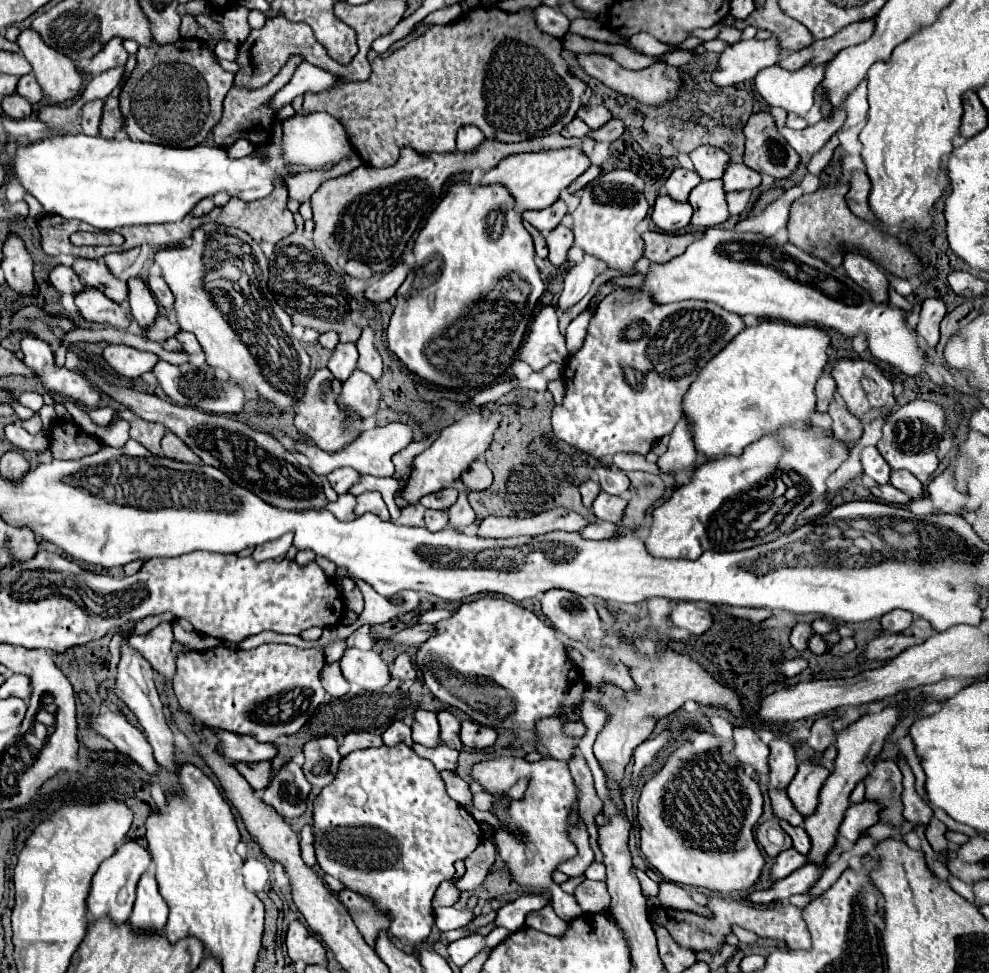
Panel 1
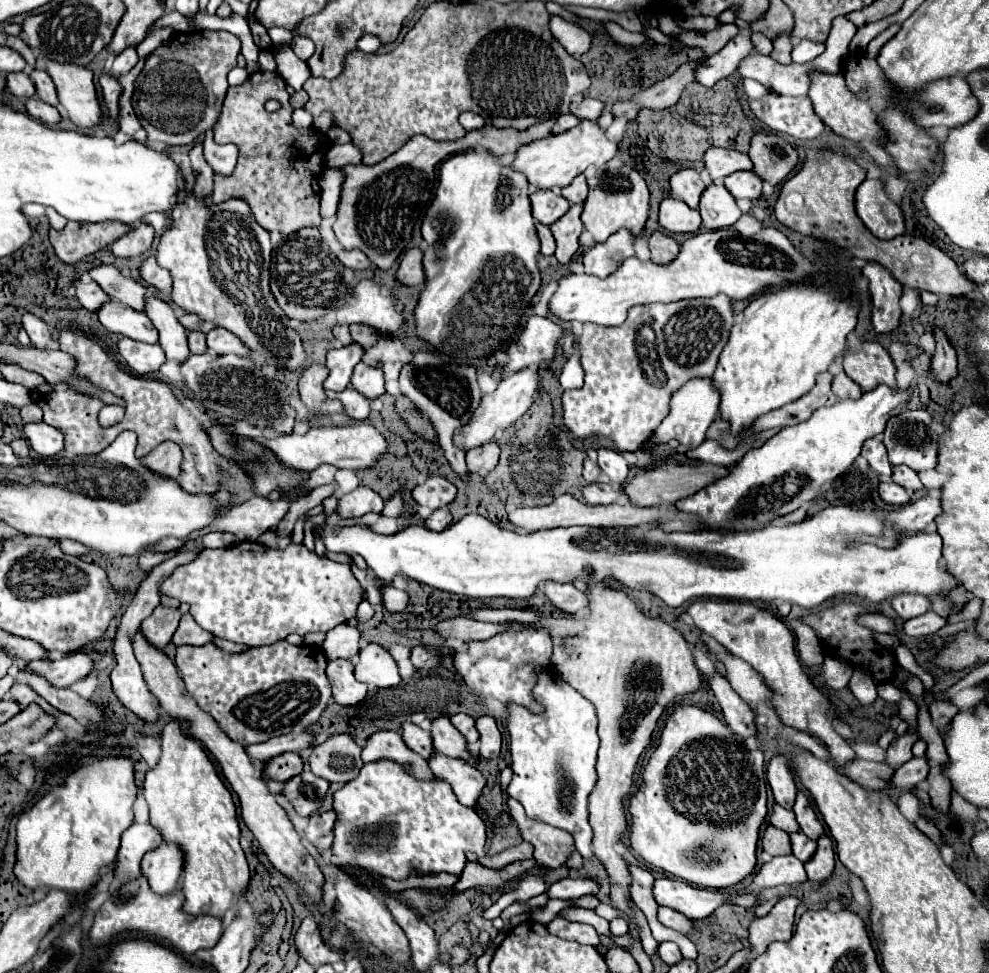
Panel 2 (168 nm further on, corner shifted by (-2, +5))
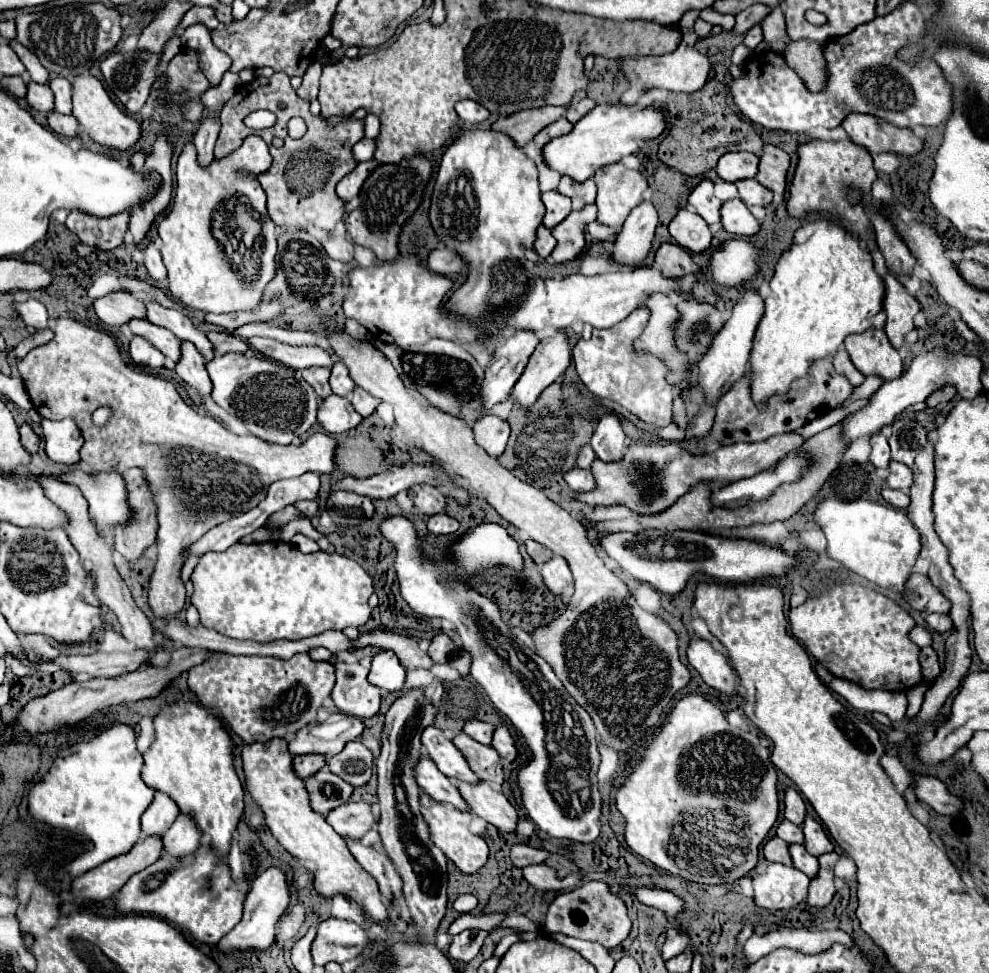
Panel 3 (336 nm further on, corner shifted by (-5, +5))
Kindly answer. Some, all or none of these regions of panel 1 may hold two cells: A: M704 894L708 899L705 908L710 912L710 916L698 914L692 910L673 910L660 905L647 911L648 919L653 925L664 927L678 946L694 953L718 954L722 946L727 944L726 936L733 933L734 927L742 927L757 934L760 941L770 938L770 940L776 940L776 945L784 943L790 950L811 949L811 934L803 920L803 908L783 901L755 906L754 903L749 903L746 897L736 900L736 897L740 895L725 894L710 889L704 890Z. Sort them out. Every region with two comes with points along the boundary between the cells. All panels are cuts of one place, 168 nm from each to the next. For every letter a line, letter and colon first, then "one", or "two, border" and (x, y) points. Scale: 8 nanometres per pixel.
A: one

